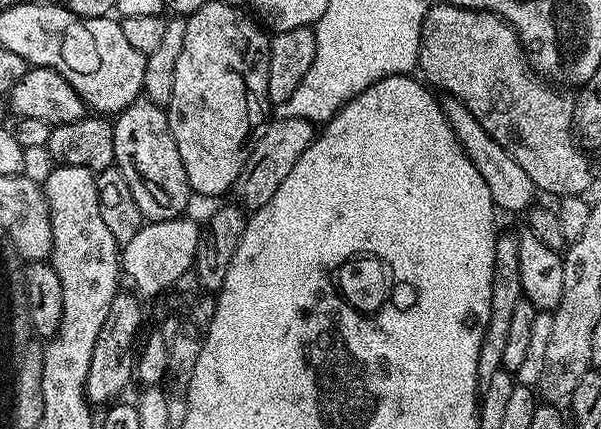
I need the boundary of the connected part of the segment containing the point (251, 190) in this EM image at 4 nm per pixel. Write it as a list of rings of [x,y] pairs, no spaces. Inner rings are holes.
[[[305,118],[272,119],[255,137],[251,145],[249,158],[233,189],[234,199],[247,210],[265,206],[265,202],[269,202],[269,198],[273,198],[273,194],[277,194],[281,182],[285,182],[289,170],[293,170],[293,166],[297,166],[297,158],[301,158],[301,154],[305,154],[305,150],[309,150],[316,135],[316,125]]]

